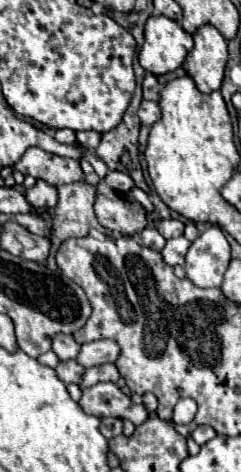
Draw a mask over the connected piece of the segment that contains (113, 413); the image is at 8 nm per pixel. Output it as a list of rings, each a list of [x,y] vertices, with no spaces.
[[[97,383],[95,387],[83,391],[79,405],[87,415],[95,415],[99,419],[125,417],[133,425],[141,425],[147,419],[147,409],[133,403],[115,383]]]

